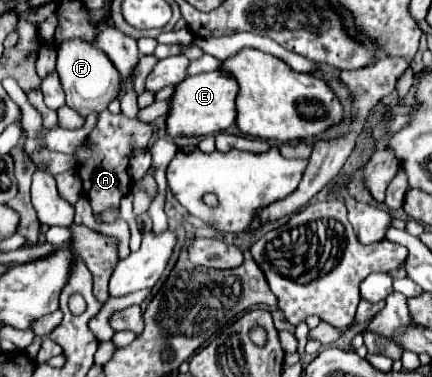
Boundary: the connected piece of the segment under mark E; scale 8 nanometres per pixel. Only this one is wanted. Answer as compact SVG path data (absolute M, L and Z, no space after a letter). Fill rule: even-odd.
M210 72L188 76L180 84L174 86L174 94L170 96L170 110L166 116L166 132L168 136L206 136L214 132L222 132L234 124L236 118L236 100L238 84L232 76L224 72Z

